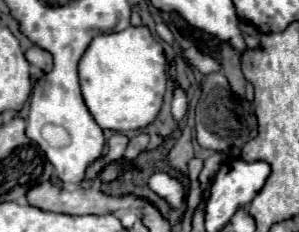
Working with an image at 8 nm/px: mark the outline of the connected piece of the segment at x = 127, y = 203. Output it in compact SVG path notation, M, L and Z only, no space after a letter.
M44 181L36 187L32 187L26 193L26 201L32 207L44 209L44 211L56 211L56 213L68 213L68 215L104 215L112 213L122 207L142 207L146 205L146 199L124 195L124 197L110 197L102 193L98 187L92 189L78 189L78 191L66 191L50 181Z

